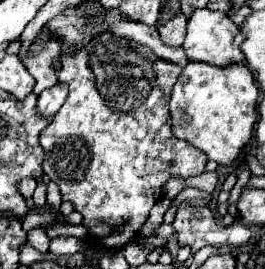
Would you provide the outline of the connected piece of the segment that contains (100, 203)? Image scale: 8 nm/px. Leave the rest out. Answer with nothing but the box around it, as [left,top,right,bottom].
[39,33,207,243]

